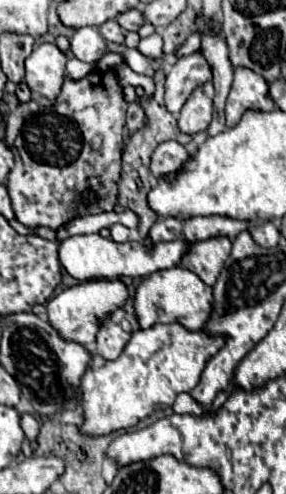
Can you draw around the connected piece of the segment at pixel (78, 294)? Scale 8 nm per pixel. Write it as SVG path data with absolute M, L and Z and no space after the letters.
M88 280L82 284L76 284L72 288L62 290L56 294L48 304L48 318L50 324L68 340L90 344L96 340L96 334L100 330L100 324L116 310L122 308L128 300L128 288L122 280Z

